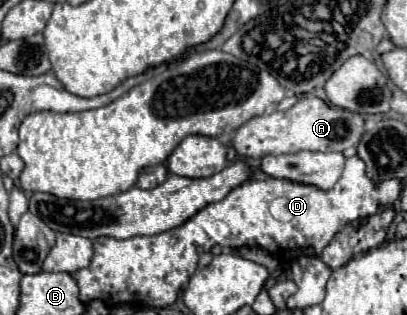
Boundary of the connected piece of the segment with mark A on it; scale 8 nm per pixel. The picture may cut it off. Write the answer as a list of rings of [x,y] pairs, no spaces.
[[[301,98],[287,112],[269,112],[257,118],[251,118],[241,128],[237,128],[231,144],[237,156],[243,158],[263,158],[267,154],[295,154],[301,150],[317,152],[343,152],[345,148],[355,146],[363,136],[363,116],[329,106],[321,98]]]

